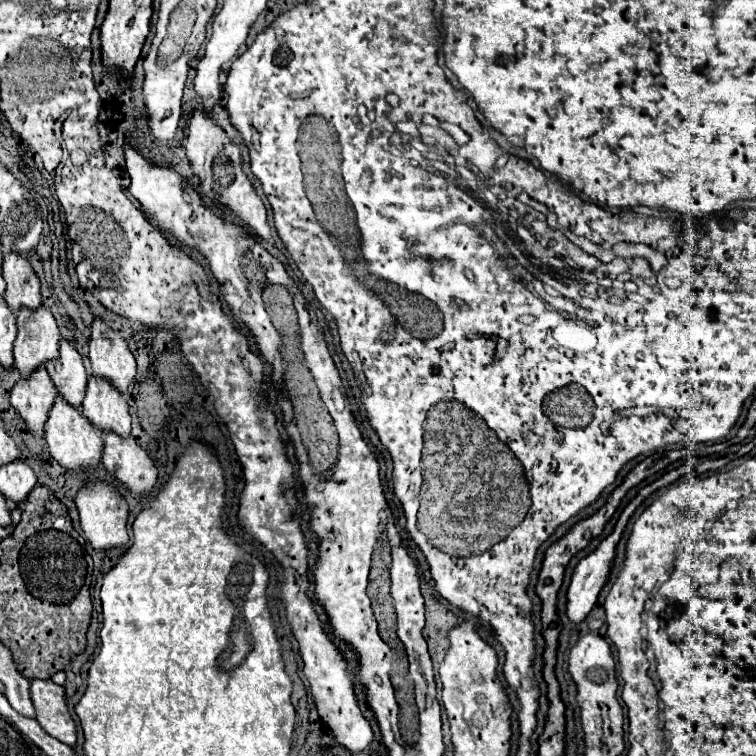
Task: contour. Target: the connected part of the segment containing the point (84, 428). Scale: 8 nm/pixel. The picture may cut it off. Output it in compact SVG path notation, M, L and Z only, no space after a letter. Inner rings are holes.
M62 396L54 398L54 404L50 408L44 432L46 432L46 442L48 442L48 448L50 448L50 456L56 462L60 462L66 470L86 472L90 468L94 470L100 464L102 446L104 446L102 444L102 436L104 436L102 430L96 428L90 420L86 420L86 416L76 406L66 402Z

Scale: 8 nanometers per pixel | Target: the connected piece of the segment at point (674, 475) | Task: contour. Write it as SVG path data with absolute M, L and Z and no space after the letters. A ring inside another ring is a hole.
M685 463L672 471L666 472L652 484L641 489L633 500L623 509L620 518L618 518L618 522L616 522L616 526L614 526L614 532L612 532L612 534L610 534L610 536L608 536L608 538L606 538L606 540L604 540L604 542L602 542L602 544L592 552L592 554L588 554L586 558L582 558L582 560L578 562L578 566L574 568L574 574L572 574L570 588L568 588L568 618L570 618L574 624L582 622L582 620L588 616L588 612L594 608L594 604L596 604L596 600L598 600L600 590L602 590L604 584L608 582L608 578L610 578L610 570L612 570L612 566L614 566L614 558L616 558L616 546L618 546L618 542L620 542L620 538L622 538L622 532L624 532L624 528L626 528L626 524L628 524L628 520L630 520L630 517L635 510L642 505L648 496L661 488L668 487L689 473L690 466Z

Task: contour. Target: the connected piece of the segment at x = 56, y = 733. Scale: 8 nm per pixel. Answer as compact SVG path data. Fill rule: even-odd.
M32 680L32 702L38 724L56 740L74 746L76 724L68 712L64 688L52 680Z

